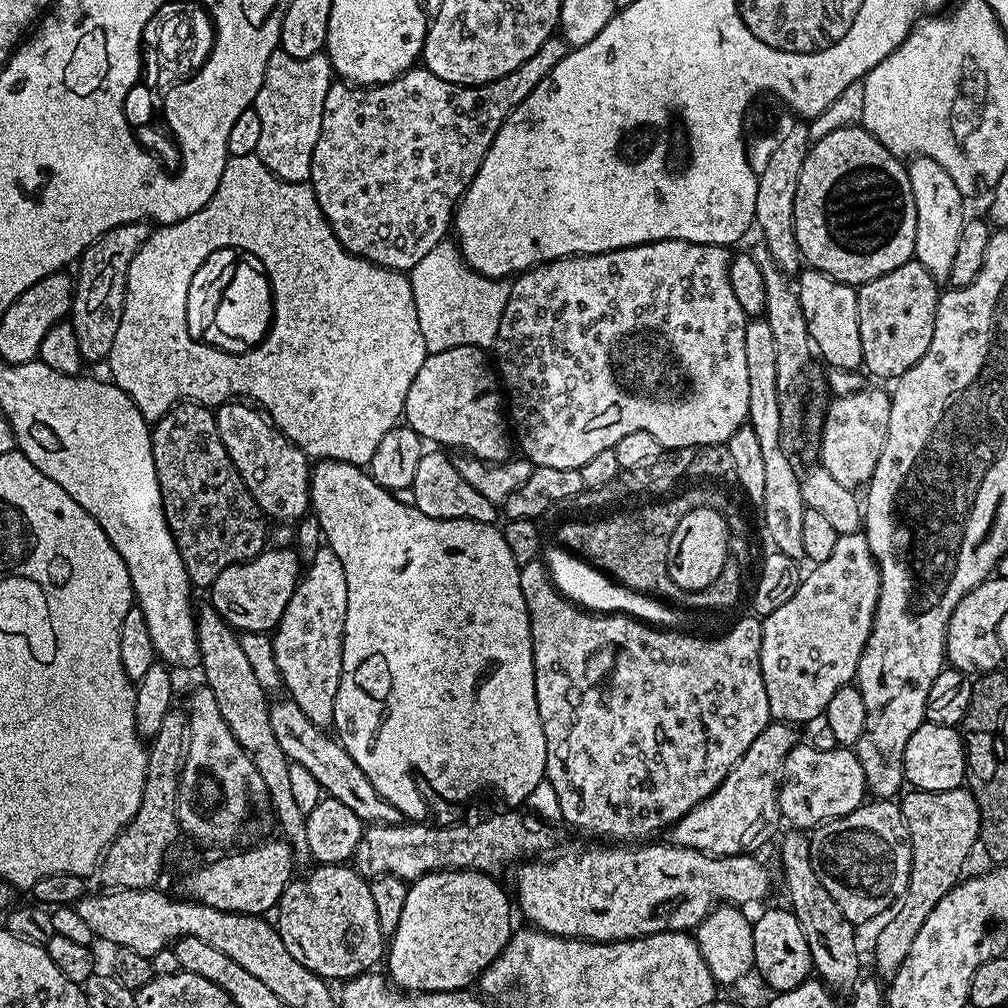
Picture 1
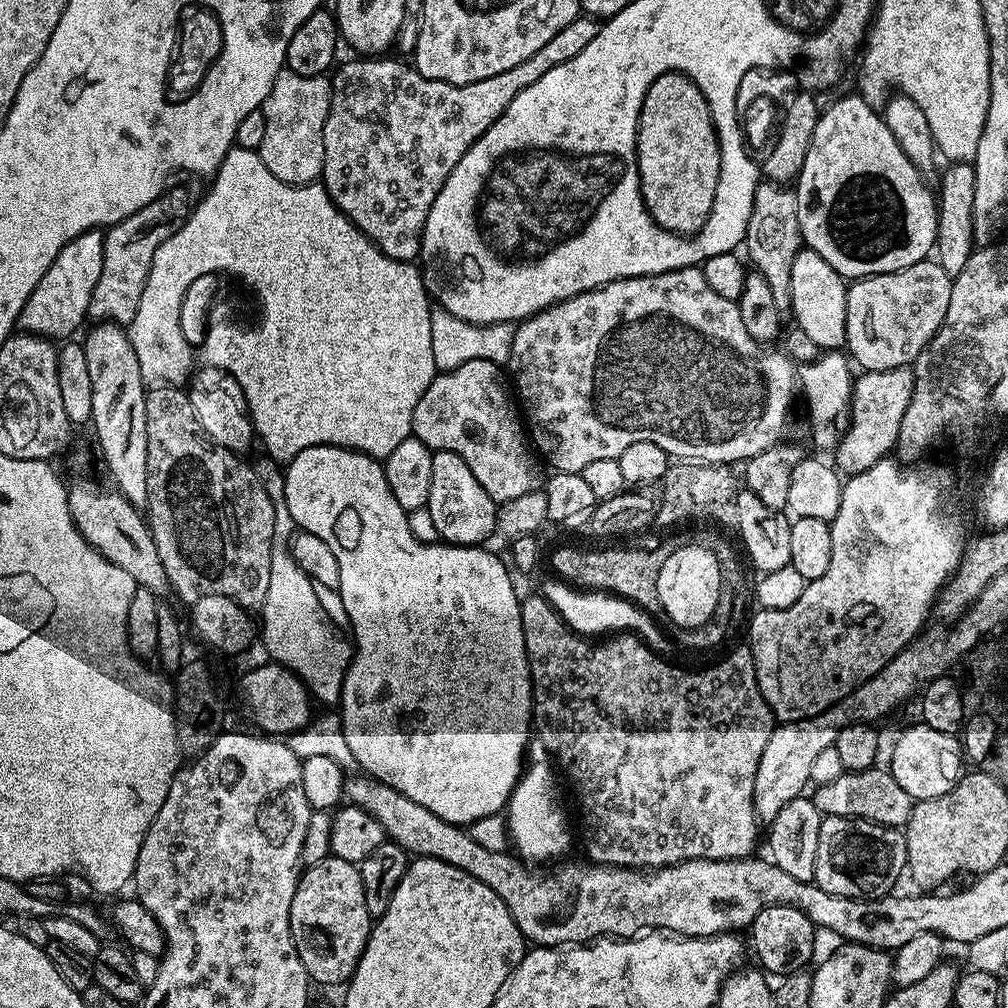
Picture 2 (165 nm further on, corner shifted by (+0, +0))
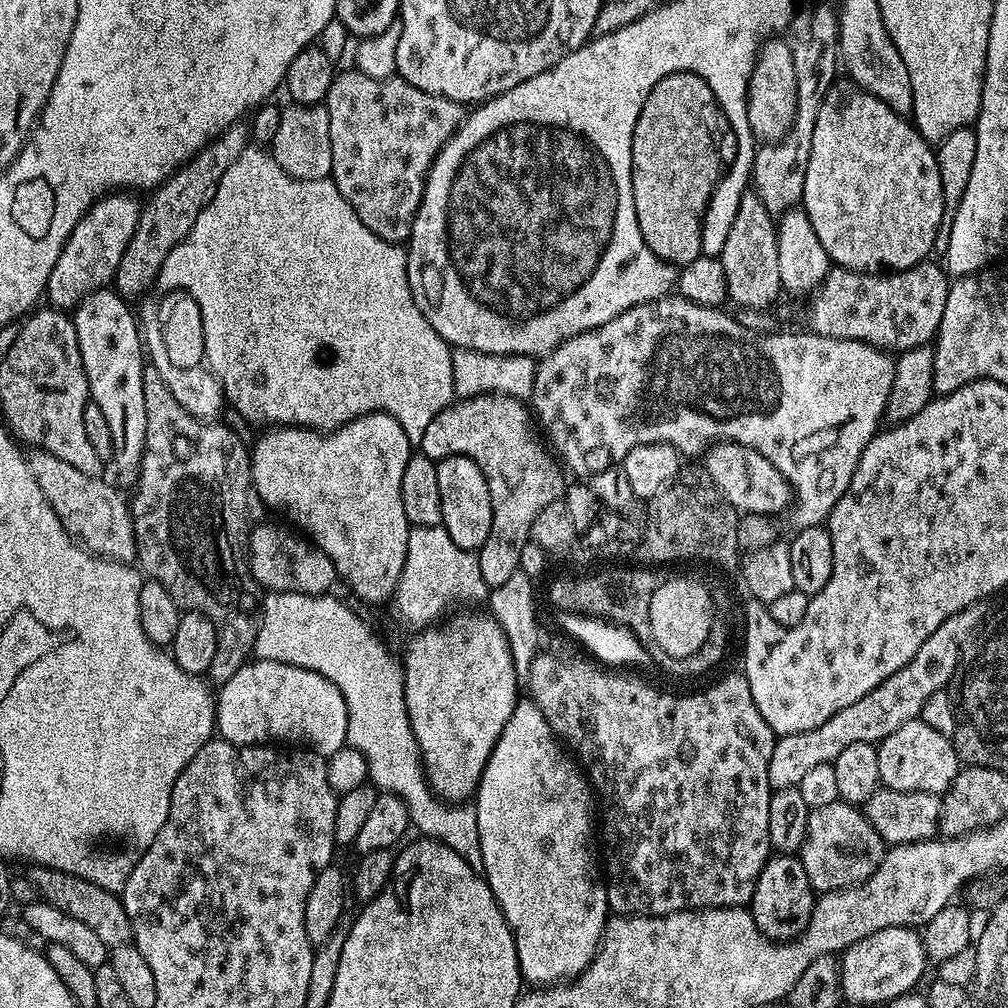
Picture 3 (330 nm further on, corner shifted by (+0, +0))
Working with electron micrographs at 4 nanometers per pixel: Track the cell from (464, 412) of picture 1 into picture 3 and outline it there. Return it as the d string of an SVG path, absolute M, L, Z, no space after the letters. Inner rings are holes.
M499 394L457 399L430 422L418 448L437 462L447 456L465 456L482 470L490 490L492 521L490 538L486 538L478 555L482 578L489 589L502 586L502 582L518 572L522 546L530 543L534 518L566 491L565 473L557 457L546 447L529 405L523 399Z

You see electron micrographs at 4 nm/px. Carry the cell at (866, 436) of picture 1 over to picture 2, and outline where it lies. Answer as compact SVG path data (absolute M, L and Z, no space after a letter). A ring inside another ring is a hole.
M911 367L894 370L861 371L855 377L852 387L852 403L848 413L848 423L843 429L840 443L834 449L834 464L845 477L862 474L862 470L870 470L874 462L885 459L895 449L898 442L898 430L902 422L902 414L906 414L906 406L910 406L910 398L914 394L915 371Z

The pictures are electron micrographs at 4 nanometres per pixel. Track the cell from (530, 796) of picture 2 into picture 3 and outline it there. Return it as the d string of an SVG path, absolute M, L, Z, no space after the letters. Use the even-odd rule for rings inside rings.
M530 698L517 699L514 714L510 714L510 722L506 722L506 726L484 767L480 786L474 797L474 807L478 818L478 842L484 863L482 875L487 880L512 931L512 937L518 950L518 966L525 985L555 986L577 979L590 966L590 962L595 958L596 951L600 949L600 942L604 938L604 926L610 919L608 884L602 875L602 864L598 859L598 808L597 805L596 808L592 805L592 796L594 797L594 792L590 787L589 777L581 771L577 761L562 747L561 741L552 731L550 722L546 722L542 710L538 710L538 706Z

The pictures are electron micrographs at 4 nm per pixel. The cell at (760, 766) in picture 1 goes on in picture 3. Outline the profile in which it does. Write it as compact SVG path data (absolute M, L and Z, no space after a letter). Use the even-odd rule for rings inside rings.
M971 604L966 610L946 618L946 622L942 622L942 626L938 626L938 630L934 630L934 634L930 634L926 642L922 642L918 654L914 654L909 664L890 674L886 682L874 686L874 690L858 698L858 702L850 702L846 710L838 710L838 714L822 722L822 726L806 730L802 734L779 737L774 746L774 754L770 754L768 771L773 789L797 786L814 766L819 763L831 764L836 760L838 754L842 754L842 750L850 746L850 742L879 745L881 740L894 734L898 726L906 726L906 722L917 719L926 698L930 698L930 694L935 692L945 691L953 683L961 655L973 639L972 631L980 624L980 610L980 604Z

